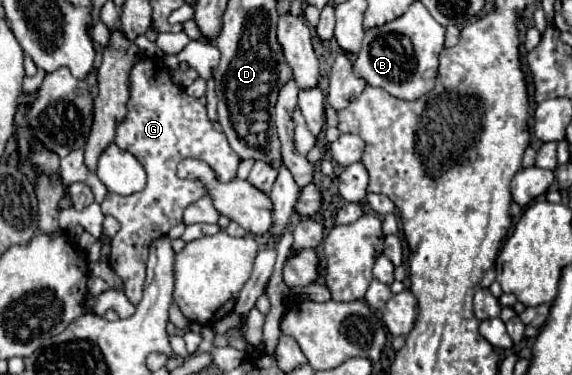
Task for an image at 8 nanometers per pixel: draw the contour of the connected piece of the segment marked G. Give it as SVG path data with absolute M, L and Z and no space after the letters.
M141 56L129 74L129 100L127 114L117 122L115 144L129 150L145 168L147 184L141 192L121 196L109 192L101 204L105 214L111 214L121 222L121 230L111 240L109 266L123 280L125 294L131 304L139 304L142 298L143 282L146 278L149 244L169 232L183 220L183 210L207 196L207 188L201 180L177 178L177 164L185 158L195 158L211 166L219 182L229 182L237 176L241 162L235 150L227 144L223 132L217 132L207 118L207 110L199 100L187 96L185 88L171 80L171 74L161 58Z

